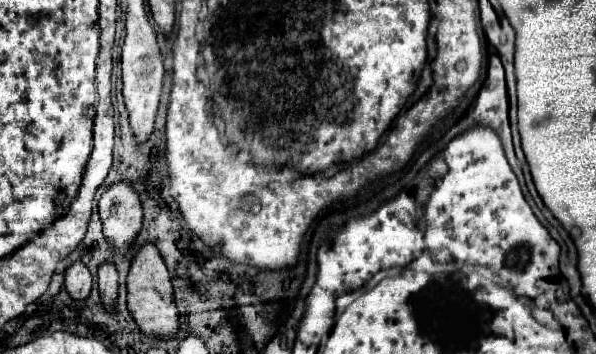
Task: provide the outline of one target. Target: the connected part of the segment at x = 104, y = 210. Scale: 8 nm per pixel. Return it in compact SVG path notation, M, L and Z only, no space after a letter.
M127 180L111 184L99 200L99 214L103 222L103 234L119 252L125 252L135 234L141 230L143 220L141 200L133 184Z

